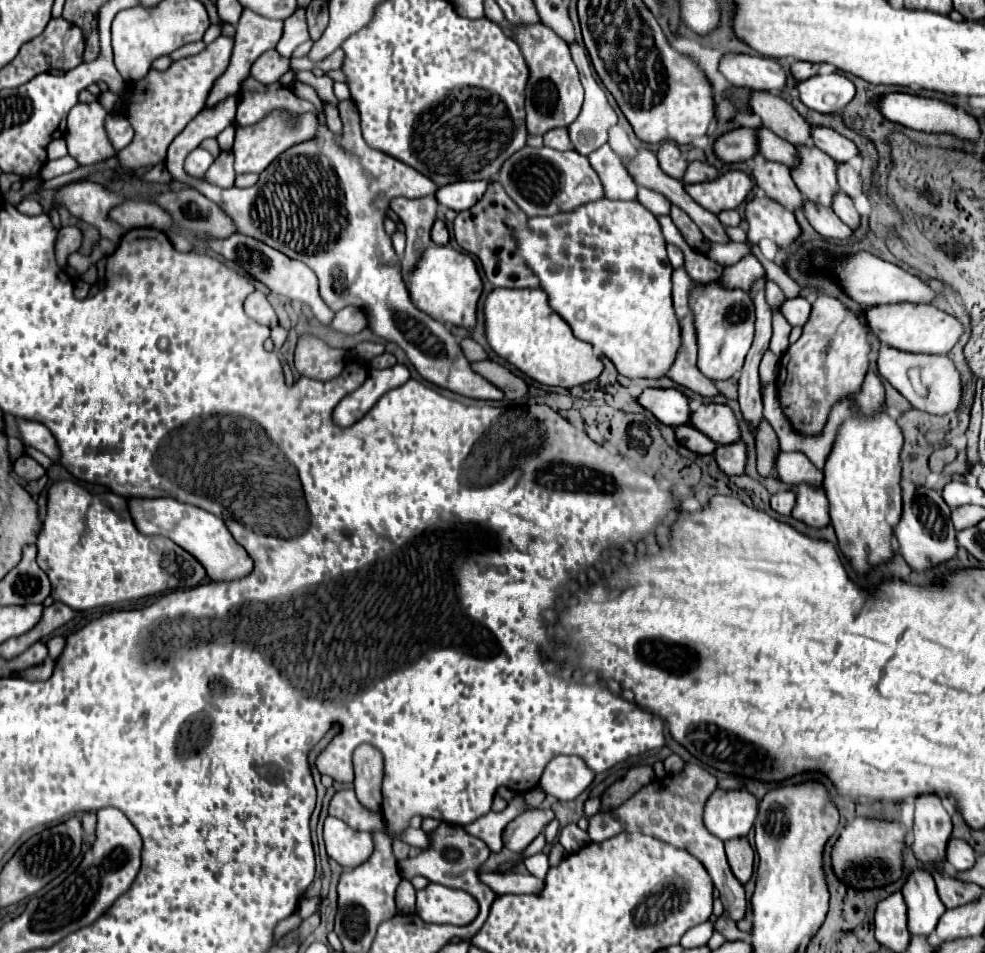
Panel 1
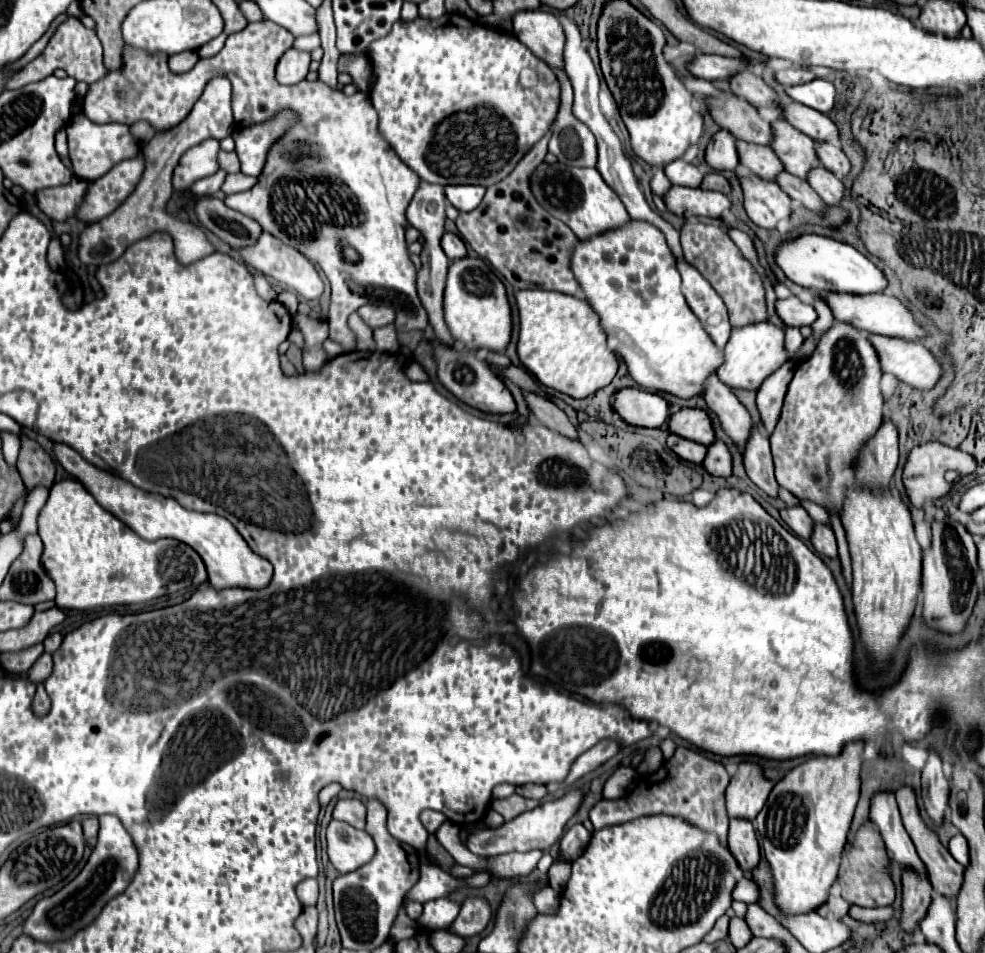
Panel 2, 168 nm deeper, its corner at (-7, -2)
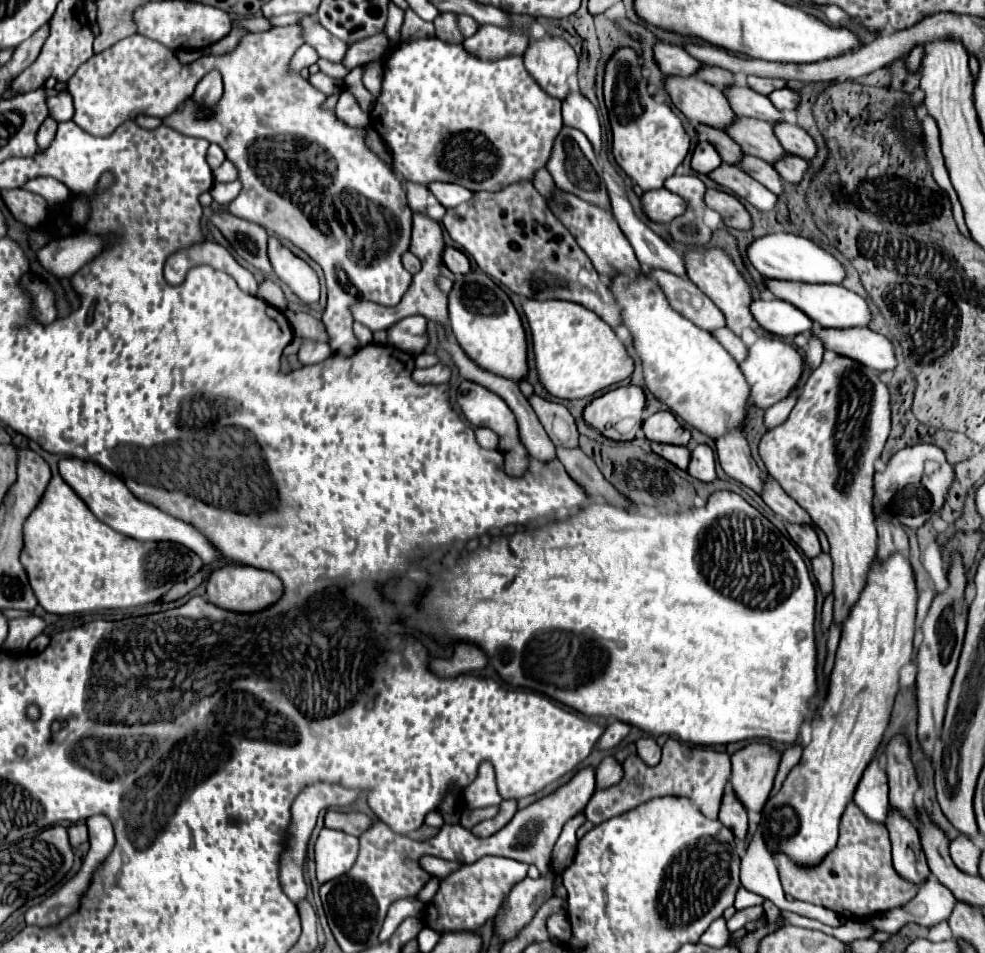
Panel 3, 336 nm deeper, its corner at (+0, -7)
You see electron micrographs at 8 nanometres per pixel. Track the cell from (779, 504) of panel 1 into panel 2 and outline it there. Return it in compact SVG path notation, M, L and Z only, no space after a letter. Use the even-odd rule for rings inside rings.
M786 506L780 510L780 516L800 538L808 538L808 534L812 534L812 518L802 506Z

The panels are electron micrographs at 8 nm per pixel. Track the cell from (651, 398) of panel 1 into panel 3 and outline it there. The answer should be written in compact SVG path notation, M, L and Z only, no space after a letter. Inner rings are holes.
M637 385L617 387L595 397L583 411L587 425L613 441L631 441L641 429L645 391Z

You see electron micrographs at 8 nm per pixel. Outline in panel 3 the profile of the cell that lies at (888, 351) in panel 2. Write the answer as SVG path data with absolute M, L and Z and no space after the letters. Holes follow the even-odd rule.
M847 327L847 329L811 329L815 337L823 343L825 351L857 359L867 369L889 371L895 367L893 345L881 333L871 331L869 327Z

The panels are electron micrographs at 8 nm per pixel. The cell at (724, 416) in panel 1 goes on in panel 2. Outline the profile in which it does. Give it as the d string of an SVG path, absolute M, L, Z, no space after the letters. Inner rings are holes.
M682 408L680 412L672 414L672 418L668 420L668 430L680 434L682 438L702 442L704 446L710 446L716 442L712 420L708 412L700 408Z

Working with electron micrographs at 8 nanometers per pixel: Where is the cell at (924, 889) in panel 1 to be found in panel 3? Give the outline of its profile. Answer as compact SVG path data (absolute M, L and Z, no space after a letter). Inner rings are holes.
M875 757L867 769L863 771L863 777L855 789L853 801L857 807L873 821L885 823L887 811L889 811L889 799L887 799L887 773L879 765L879 759Z

